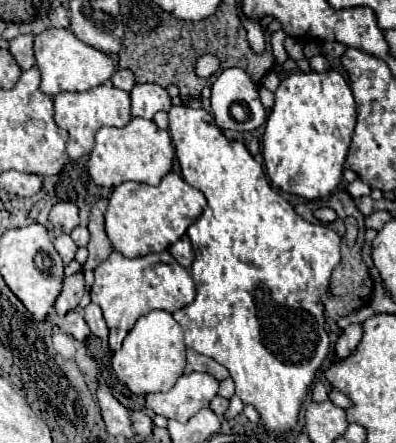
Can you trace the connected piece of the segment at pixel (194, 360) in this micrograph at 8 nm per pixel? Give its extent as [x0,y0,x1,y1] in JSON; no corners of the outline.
[185,349,229,380]

